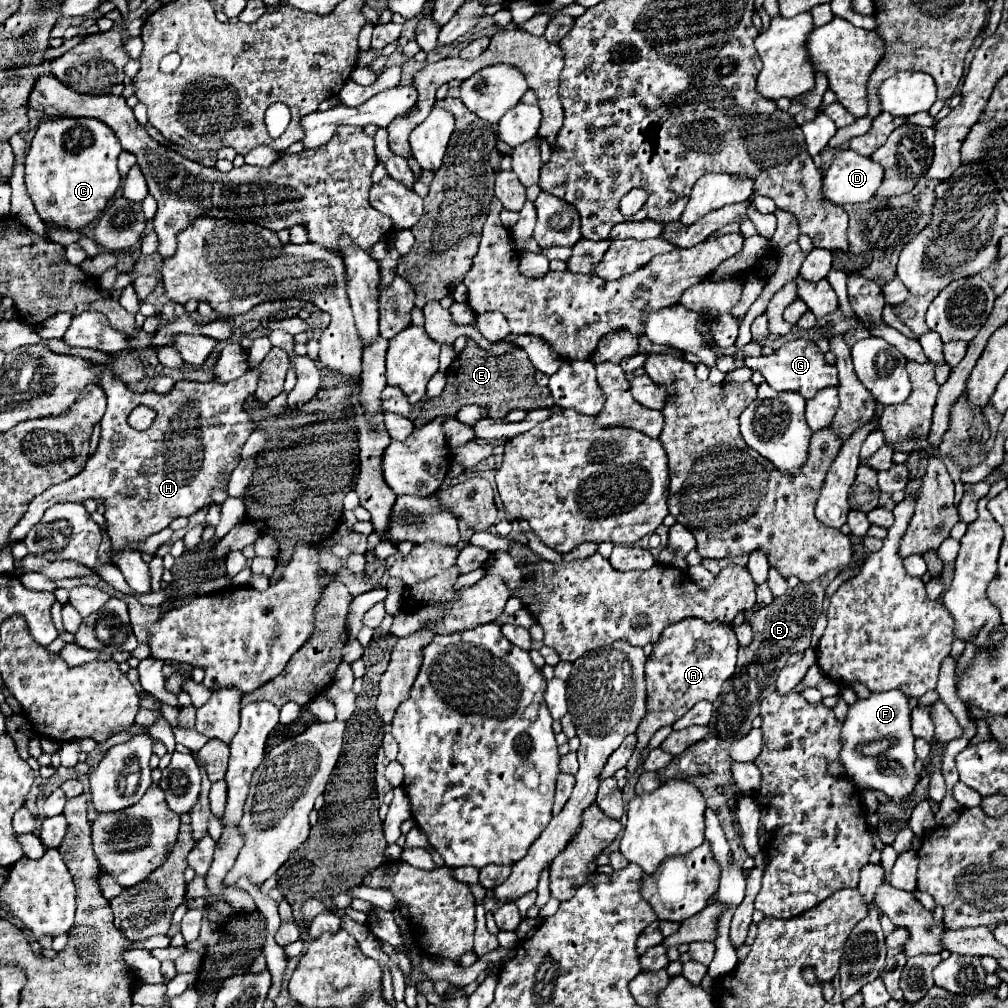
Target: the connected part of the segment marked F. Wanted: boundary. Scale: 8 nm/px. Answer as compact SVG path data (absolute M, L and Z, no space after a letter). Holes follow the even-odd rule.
M872 692L870 698L858 700L850 706L848 718L842 726L844 748L840 752L840 762L846 768L846 774L854 784L868 784L880 792L884 792L894 804L904 804L910 800L920 774L914 768L914 736L910 732L910 706L908 698L902 692ZM876 740L890 740L890 746L878 756L866 756L862 752L864 744Z

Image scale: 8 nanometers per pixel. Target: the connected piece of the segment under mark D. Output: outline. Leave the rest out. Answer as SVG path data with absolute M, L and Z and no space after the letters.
M838 150L834 152L832 166L826 170L826 176L824 176L824 198L838 206L868 202L880 188L882 180L884 180L884 168L876 164L872 158L860 156L854 150Z

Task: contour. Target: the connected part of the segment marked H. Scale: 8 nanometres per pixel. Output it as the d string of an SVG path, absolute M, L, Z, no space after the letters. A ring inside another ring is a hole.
M256 368L232 382L198 384L180 380L170 394L136 394L116 380L106 380L102 390L108 396L108 410L100 422L102 434L98 448L86 462L86 470L36 496L28 512L12 528L8 546L22 542L52 504L68 502L68 496L74 494L74 480L92 480L96 492L88 492L88 496L104 496L106 530L112 540L112 550L128 548L128 542L140 542L164 530L174 518L192 516L200 508L210 506L210 492L228 488L228 476L220 474L240 460L242 446L256 428L244 412L244 402L254 394L256 382ZM142 404L154 408L156 418L148 430L138 432L128 424L128 416L130 408Z

